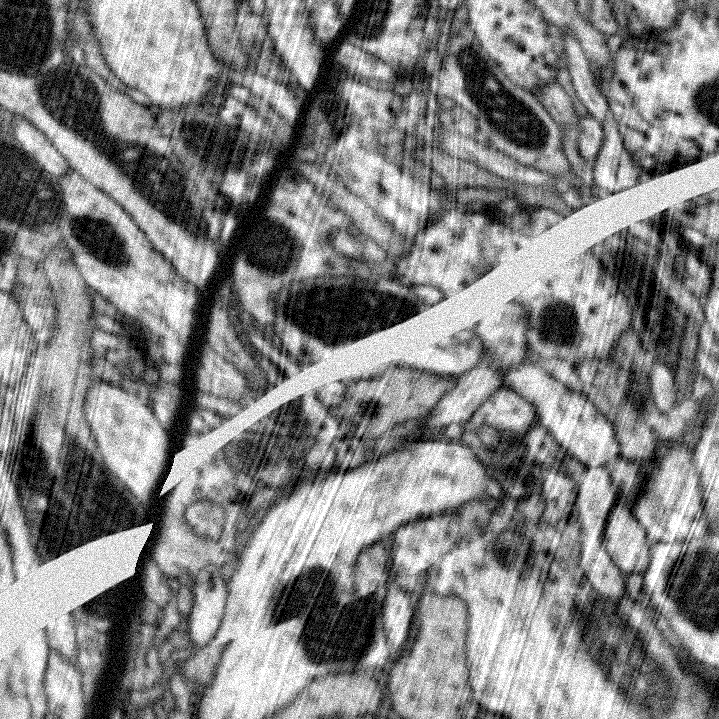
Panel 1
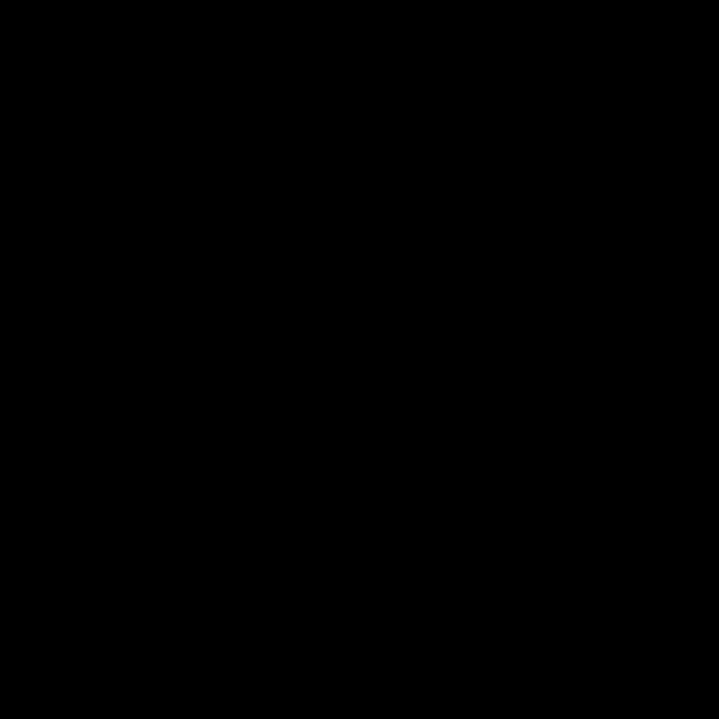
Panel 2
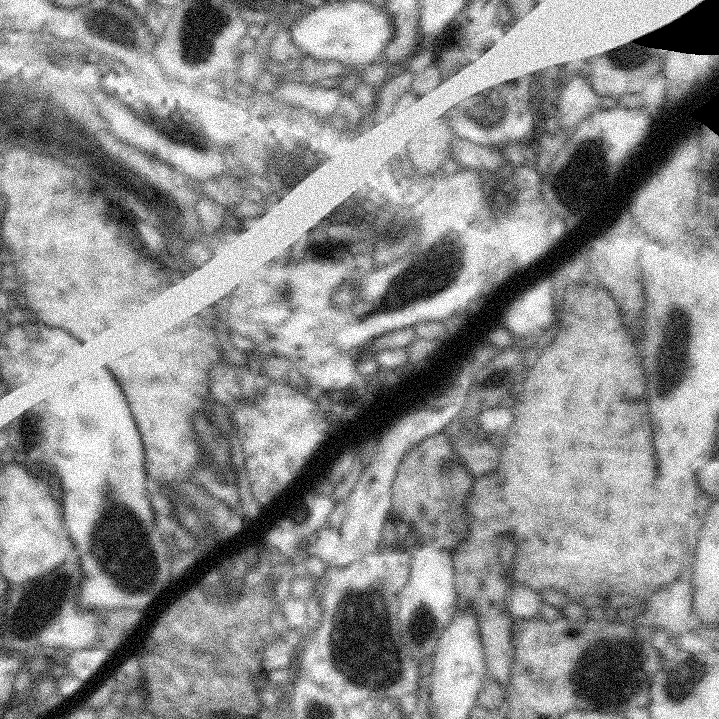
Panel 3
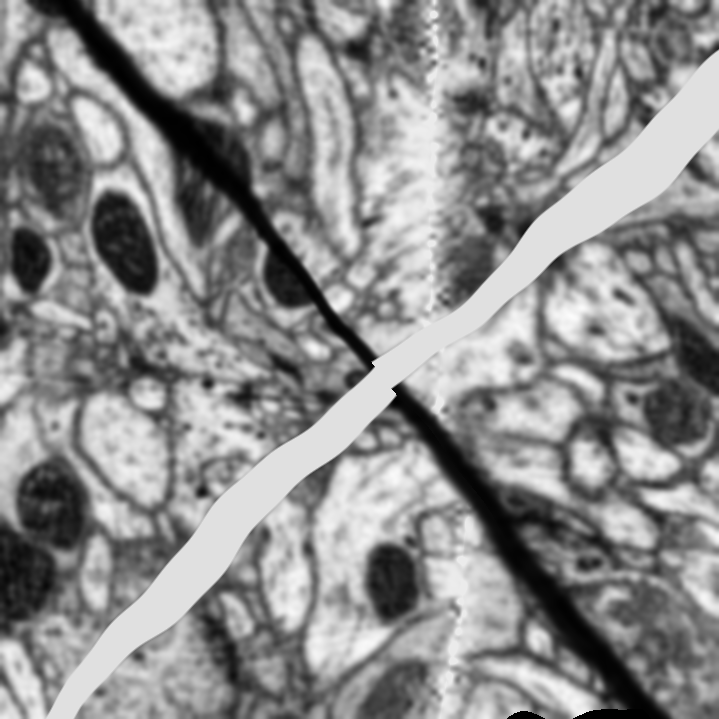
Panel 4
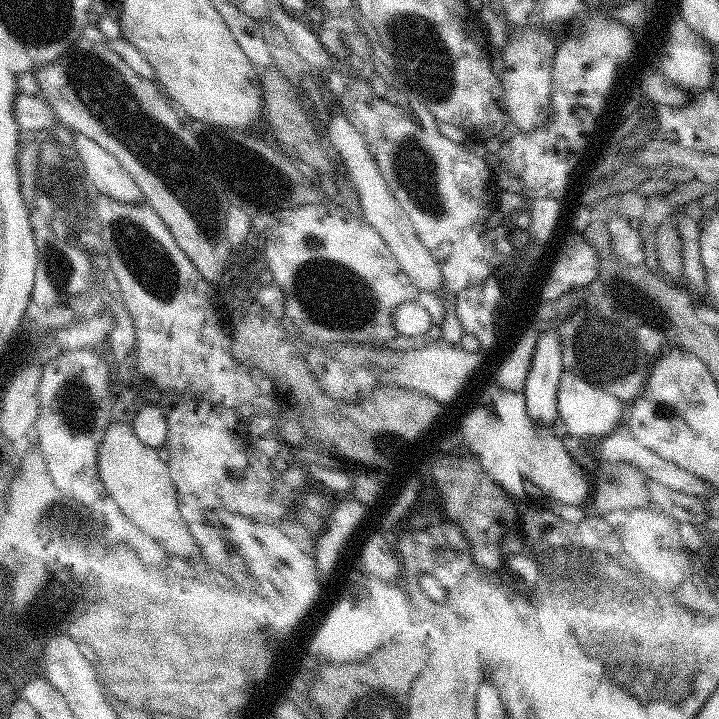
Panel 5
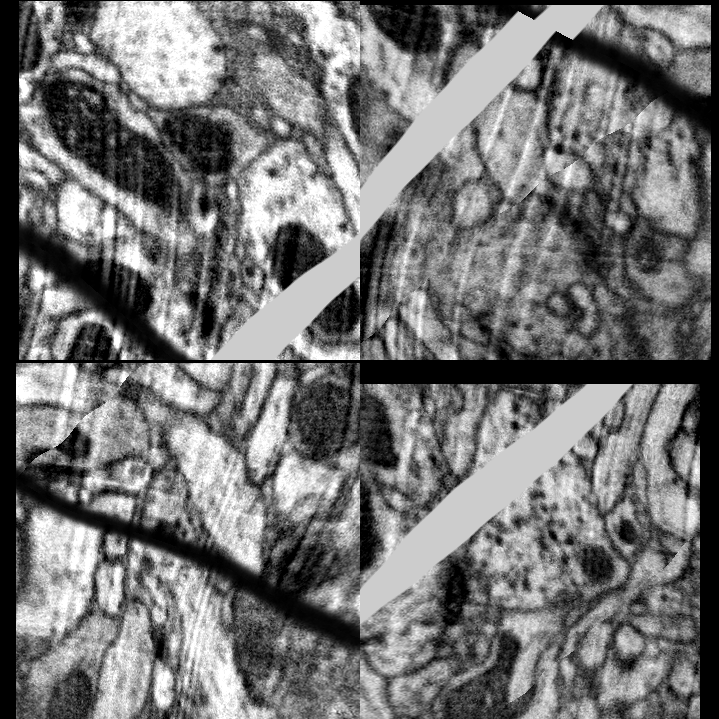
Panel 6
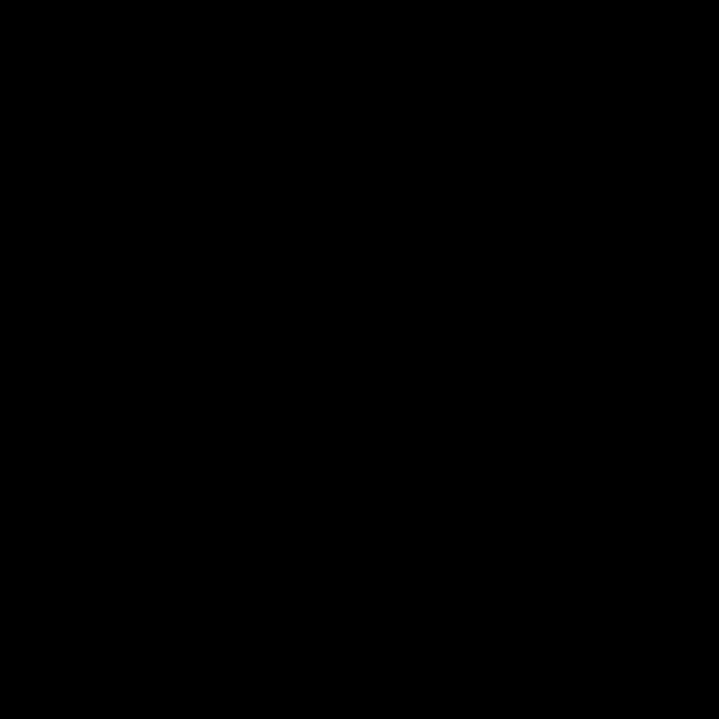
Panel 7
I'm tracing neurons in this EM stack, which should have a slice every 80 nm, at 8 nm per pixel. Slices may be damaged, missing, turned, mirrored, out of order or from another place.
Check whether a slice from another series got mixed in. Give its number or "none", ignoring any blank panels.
3

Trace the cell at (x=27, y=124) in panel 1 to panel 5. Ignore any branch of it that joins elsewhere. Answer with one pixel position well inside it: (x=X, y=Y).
(x=107, y=174)

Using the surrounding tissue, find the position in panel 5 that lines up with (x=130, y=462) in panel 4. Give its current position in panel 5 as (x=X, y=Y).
(x=138, y=498)

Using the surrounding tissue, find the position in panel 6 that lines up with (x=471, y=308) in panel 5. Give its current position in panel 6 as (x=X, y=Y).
(x=402, y=695)

